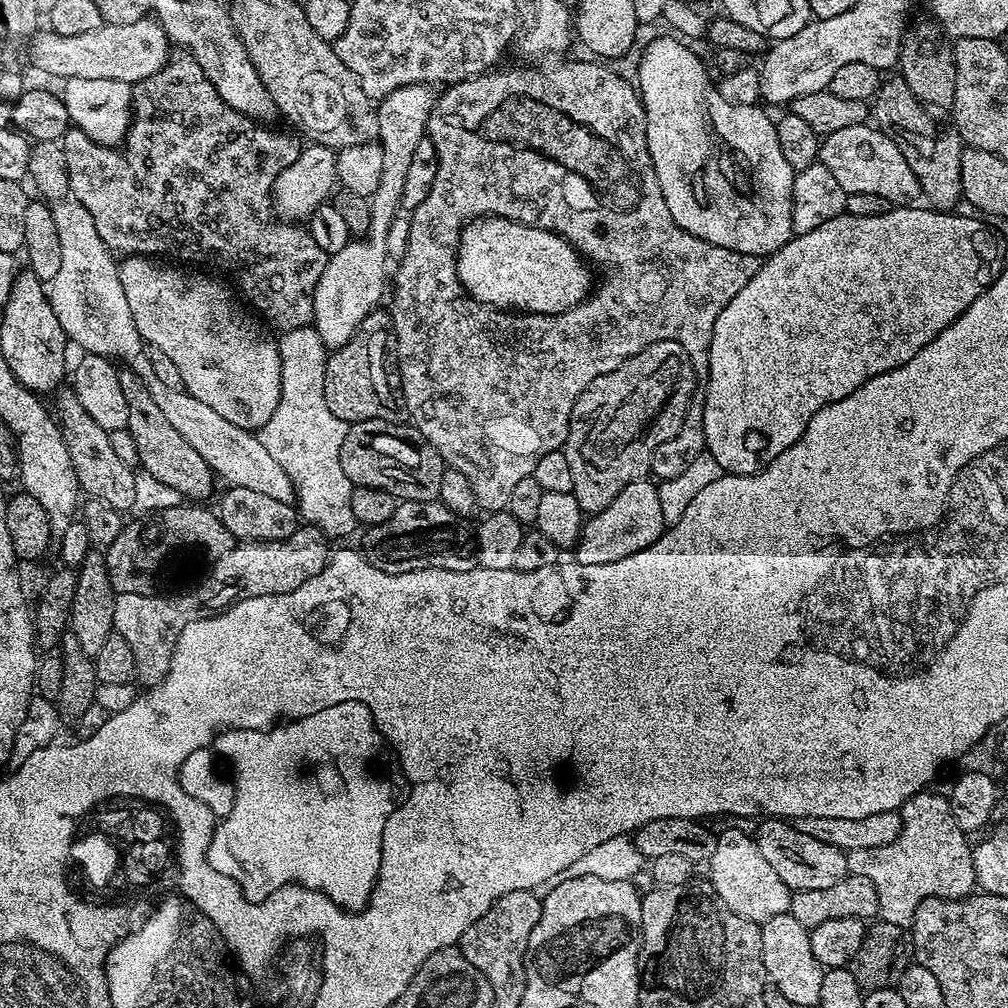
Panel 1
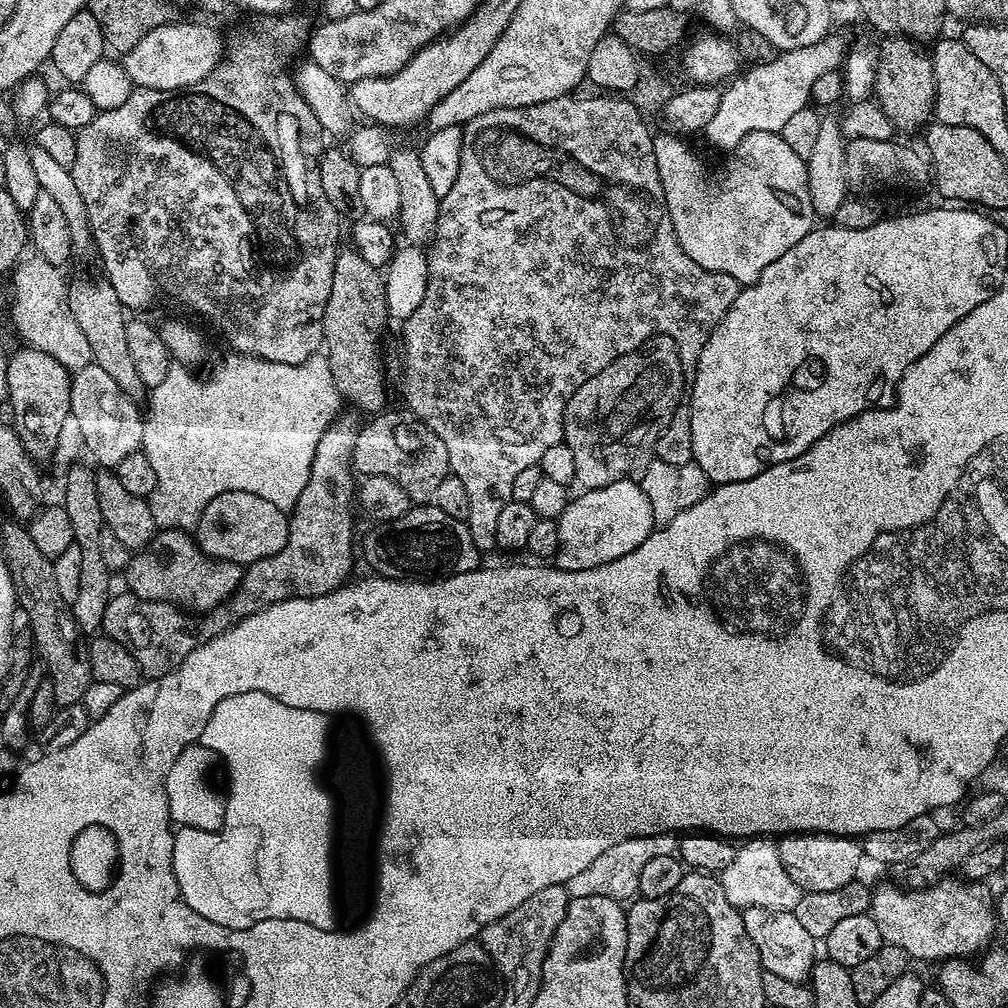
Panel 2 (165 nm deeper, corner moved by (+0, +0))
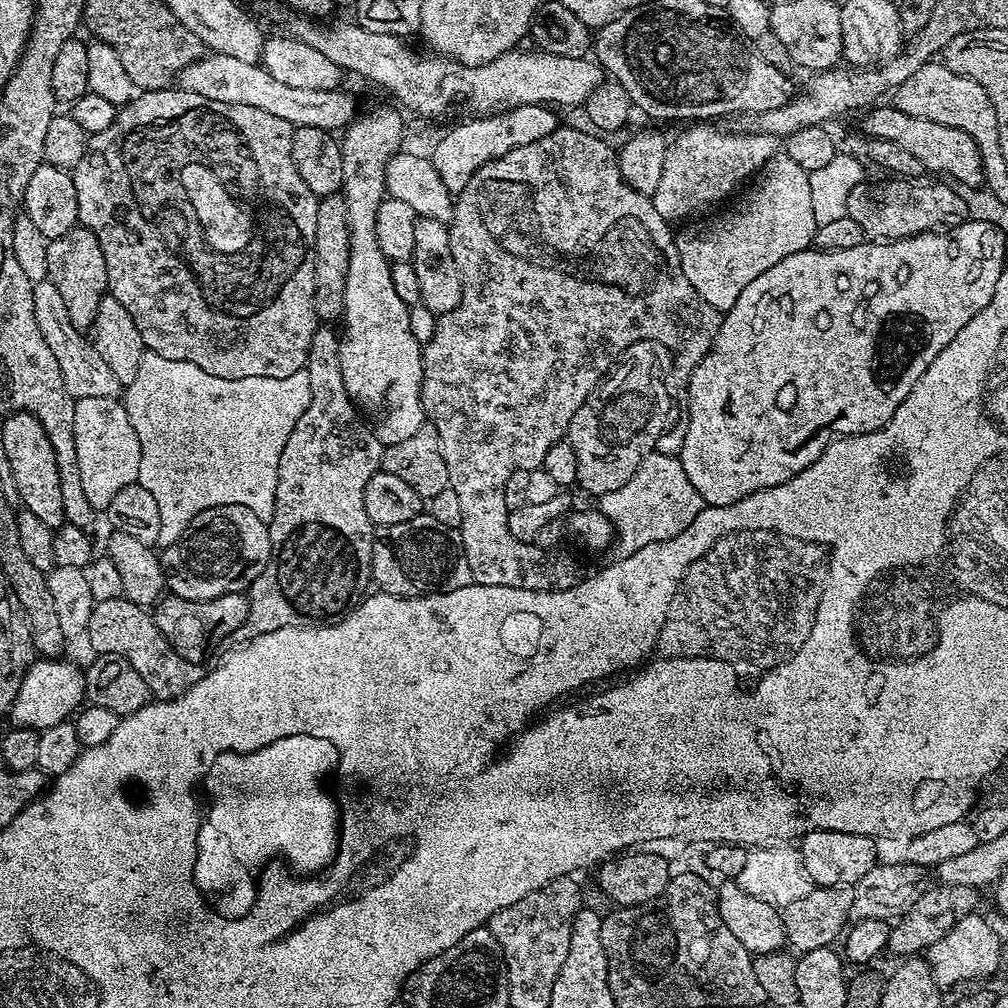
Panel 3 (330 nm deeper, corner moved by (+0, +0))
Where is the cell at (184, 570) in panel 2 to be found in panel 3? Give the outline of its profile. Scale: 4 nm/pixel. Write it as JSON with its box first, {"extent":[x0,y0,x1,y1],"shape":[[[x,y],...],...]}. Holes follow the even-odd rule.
{"extent":[151,592,248,666],"shape":[[[242,592],[222,594],[222,598],[213,600],[187,600],[168,594],[155,605],[151,613],[153,622],[158,626],[158,630],[162,630],[166,642],[170,642],[172,649],[192,666],[199,665],[200,659],[215,644],[222,643],[227,636],[235,637],[247,617],[248,598]]]}

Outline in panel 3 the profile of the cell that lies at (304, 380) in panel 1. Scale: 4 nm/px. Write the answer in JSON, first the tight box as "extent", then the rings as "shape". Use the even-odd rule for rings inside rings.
{"extent":[122,351,311,546],"shape":[[[145,351],[138,364],[134,382],[122,392],[122,403],[138,434],[140,469],[138,483],[150,490],[158,504],[161,529],[158,540],[167,546],[178,542],[190,522],[202,510],[214,506],[246,506],[266,522],[271,521],[278,490],[278,464],[286,438],[294,430],[294,422],[302,418],[310,406],[311,384],[307,371],[295,372],[286,378],[218,378],[206,374],[198,366],[181,360],[162,358],[162,354]]]}

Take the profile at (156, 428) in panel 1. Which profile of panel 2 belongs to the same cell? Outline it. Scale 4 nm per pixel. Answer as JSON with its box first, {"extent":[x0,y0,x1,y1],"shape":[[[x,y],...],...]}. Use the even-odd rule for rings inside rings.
{"extent":[68,278,146,401],"shape":[[[106,278],[100,280],[72,280],[68,285],[68,301],[70,302],[70,314],[74,322],[78,322],[86,342],[90,342],[90,350],[95,364],[102,366],[114,382],[130,397],[139,401],[145,395],[146,389],[142,378],[138,376],[138,369],[134,367],[134,361],[130,355],[130,349],[126,343],[126,309],[123,302],[114,294],[114,286]]]}

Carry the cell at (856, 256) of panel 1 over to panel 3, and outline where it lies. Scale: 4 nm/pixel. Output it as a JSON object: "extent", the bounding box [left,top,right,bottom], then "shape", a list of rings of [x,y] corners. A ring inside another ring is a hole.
{"extent":[679,218,1006,506],"shape":[[[968,218],[965,219],[964,223],[955,225],[951,229],[952,236],[947,236],[944,230],[933,230],[931,232],[919,232],[917,236],[907,236],[901,240],[865,242],[858,246],[850,246],[850,250],[830,250],[829,252],[824,251],[823,248],[809,246],[803,248],[800,252],[782,258],[782,262],[774,262],[774,266],[770,266],[770,270],[758,274],[758,278],[754,278],[754,282],[750,282],[750,286],[746,286],[746,290],[742,290],[742,294],[738,294],[738,302],[734,302],[734,306],[730,306],[730,310],[723,313],[720,329],[710,346],[710,350],[702,358],[702,362],[698,362],[691,369],[692,377],[688,380],[688,417],[686,417],[688,429],[686,430],[686,442],[682,446],[679,457],[682,468],[686,470],[686,476],[690,478],[690,482],[698,490],[698,494],[702,494],[705,505],[730,506],[750,494],[761,492],[763,488],[773,488],[779,484],[785,484],[787,480],[794,478],[794,474],[806,470],[806,466],[810,466],[817,460],[826,450],[826,446],[830,446],[833,440],[842,436],[857,436],[858,434],[873,432],[882,426],[886,426],[886,422],[890,422],[894,418],[894,410],[898,410],[898,406],[902,406],[902,402],[910,394],[910,390],[914,390],[914,382],[918,382],[918,378],[922,378],[922,374],[926,374],[930,362],[934,362],[934,358],[938,358],[938,354],[942,354],[942,350],[946,350],[946,346],[950,346],[950,342],[954,342],[958,330],[962,330],[962,326],[966,326],[966,322],[970,322],[970,318],[974,318],[974,314],[981,312],[990,302],[990,298],[994,298],[994,290],[998,286],[1000,275],[1006,266],[1004,236],[990,221],[976,219],[980,218]]]}

